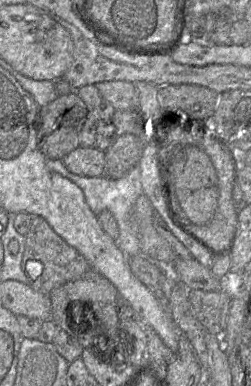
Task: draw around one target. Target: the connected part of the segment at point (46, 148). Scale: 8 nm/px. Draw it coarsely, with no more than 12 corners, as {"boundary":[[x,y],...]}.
{"boundary":[[76,91],[41,106],[36,130],[47,159],[80,146],[87,107]]}

